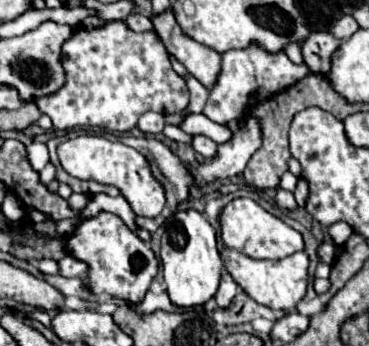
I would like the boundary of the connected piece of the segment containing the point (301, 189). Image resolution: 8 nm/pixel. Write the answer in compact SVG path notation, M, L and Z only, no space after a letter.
M303 177L303 179L299 179L299 183L297 183L297 189L295 189L295 199L297 199L297 205L299 207L305 207L305 203L307 203L307 197L309 197L309 187L307 187L307 179Z

